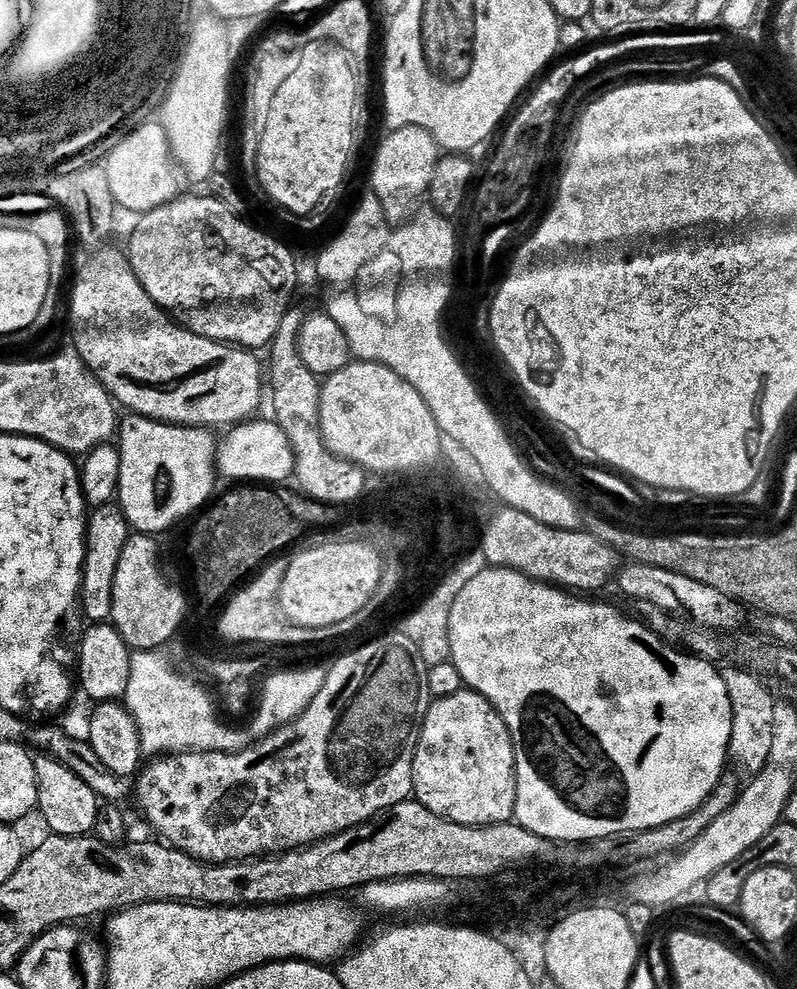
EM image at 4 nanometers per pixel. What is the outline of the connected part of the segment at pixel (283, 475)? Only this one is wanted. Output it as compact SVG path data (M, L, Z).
M253 418L243 424L235 425L227 433L229 434L225 440L221 439L218 444L216 453L216 467L219 475L224 476L228 480L236 480L232 482L263 482L268 486L280 486L283 480L291 481L293 479L295 466L295 450L291 448L290 440L280 429L272 418L260 420L261 418Z

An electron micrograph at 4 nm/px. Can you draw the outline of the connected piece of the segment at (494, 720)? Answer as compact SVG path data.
M461 690L458 694L450 694L450 698L433 699L431 703L427 705L424 724L420 728L418 746L414 754L412 787L415 799L419 800L422 806L426 806L434 814L438 814L450 822L458 822L466 826L509 823L516 814L516 759L514 758L514 742L510 738L510 730L506 726L506 722L497 714L495 706L485 696L478 694L474 690Z

